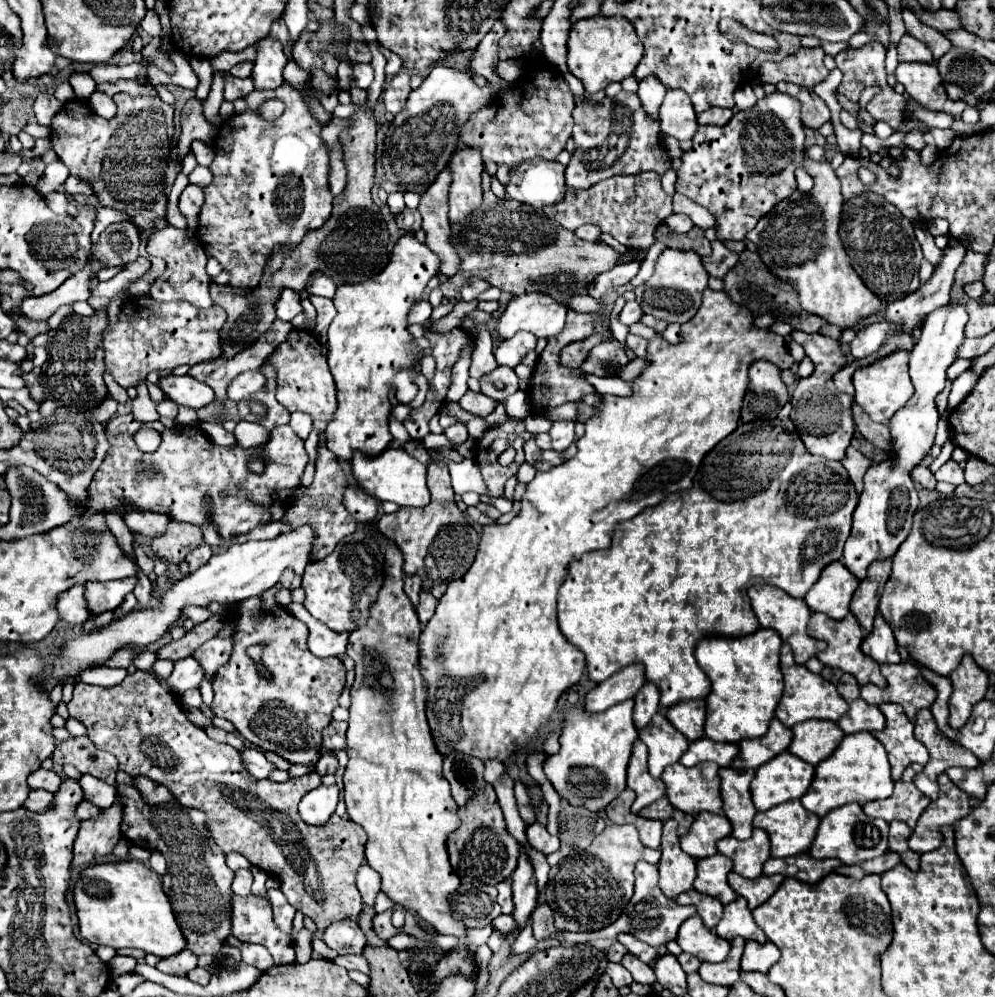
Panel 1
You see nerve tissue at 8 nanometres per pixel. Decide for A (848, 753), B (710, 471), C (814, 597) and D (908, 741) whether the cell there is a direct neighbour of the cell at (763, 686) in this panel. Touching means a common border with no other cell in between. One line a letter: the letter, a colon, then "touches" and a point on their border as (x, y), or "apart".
A: apart
B: touches (719, 637)
C: apart
D: apart

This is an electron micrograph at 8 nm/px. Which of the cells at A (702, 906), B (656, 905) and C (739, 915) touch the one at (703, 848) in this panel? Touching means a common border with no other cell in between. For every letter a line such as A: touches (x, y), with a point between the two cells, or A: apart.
A: apart
B: apart
C: apart

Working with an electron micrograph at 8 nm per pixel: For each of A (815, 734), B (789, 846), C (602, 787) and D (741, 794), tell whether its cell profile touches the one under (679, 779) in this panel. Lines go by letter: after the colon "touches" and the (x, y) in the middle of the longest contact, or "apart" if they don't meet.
A: apart
B: apart
C: apart
D: touches (719, 790)

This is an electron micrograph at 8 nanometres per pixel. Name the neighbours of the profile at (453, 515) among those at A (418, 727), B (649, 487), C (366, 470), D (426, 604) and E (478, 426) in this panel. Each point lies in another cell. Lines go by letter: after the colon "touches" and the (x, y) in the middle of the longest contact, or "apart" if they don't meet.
A: touches (400, 552)
B: touches (465, 572)
C: touches (429, 493)
D: touches (430, 594)
E: apart

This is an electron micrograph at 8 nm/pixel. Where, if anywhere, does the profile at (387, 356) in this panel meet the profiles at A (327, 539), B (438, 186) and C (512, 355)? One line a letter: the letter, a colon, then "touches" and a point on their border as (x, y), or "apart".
A: touches (332, 452)
B: touches (435, 253)
C: apart

